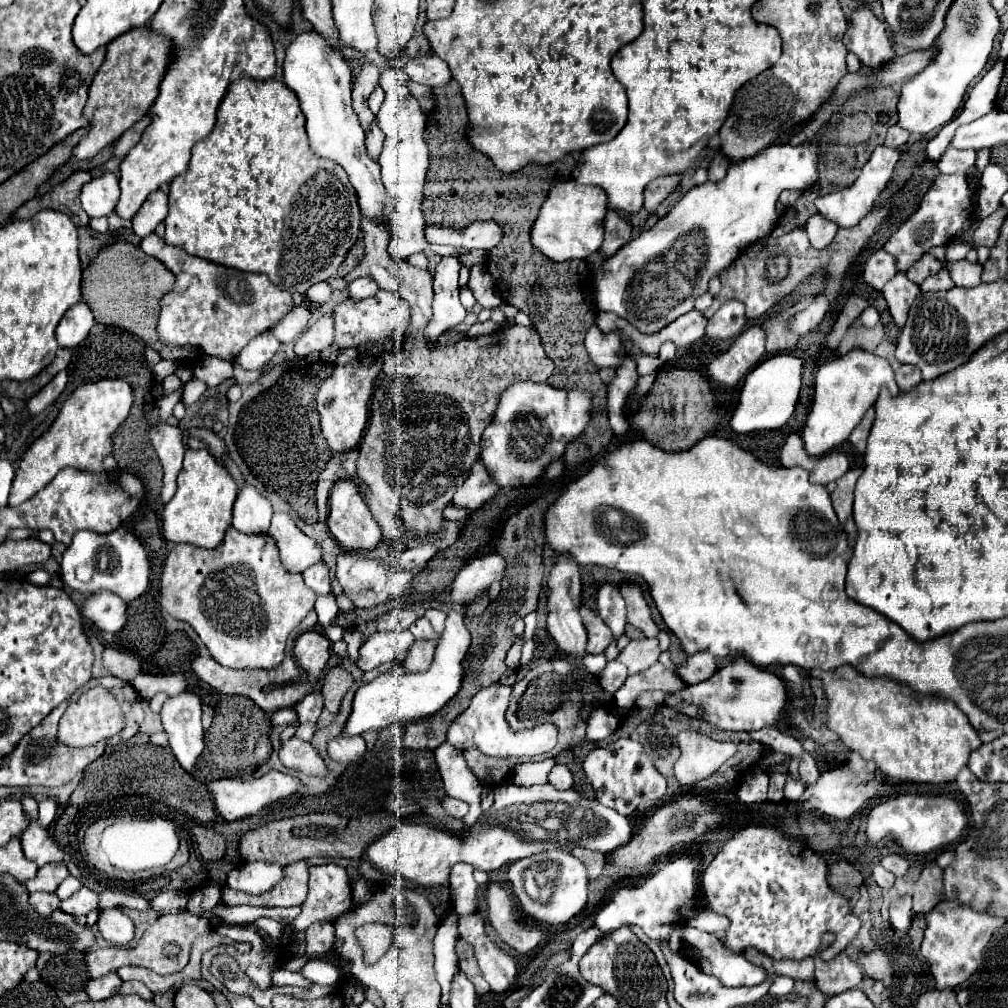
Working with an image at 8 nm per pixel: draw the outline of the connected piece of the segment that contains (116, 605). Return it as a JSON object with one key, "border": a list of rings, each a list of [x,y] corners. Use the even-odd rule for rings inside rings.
{"border":[[[96,591],[82,601],[78,613],[90,619],[100,631],[116,633],[126,623],[126,603],[112,591]]]}

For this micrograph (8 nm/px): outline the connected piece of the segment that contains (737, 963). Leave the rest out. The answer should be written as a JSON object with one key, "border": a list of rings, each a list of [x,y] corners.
{"border":[[[702,933],[702,959],[698,965],[726,983],[726,987],[752,987],[766,979],[764,969],[752,965],[744,959],[744,955],[732,953],[730,949],[722,947],[722,941],[710,933]]]}

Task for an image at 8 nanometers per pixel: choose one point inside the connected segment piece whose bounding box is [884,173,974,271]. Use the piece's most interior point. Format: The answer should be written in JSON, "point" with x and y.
{"point":[945,209]}

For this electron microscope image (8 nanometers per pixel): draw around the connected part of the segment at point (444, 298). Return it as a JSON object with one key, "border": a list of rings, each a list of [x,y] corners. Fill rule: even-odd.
{"border":[[[444,257],[434,273],[434,301],[432,301],[432,317],[424,327],[426,345],[434,345],[440,335],[448,333],[456,325],[460,325],[466,317],[466,309],[458,299],[458,271],[460,261],[456,257]]]}

